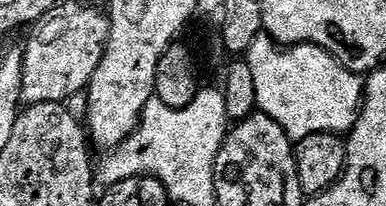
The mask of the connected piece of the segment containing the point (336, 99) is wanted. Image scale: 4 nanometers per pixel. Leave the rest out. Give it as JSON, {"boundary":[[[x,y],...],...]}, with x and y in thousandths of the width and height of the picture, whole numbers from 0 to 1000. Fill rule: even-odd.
{"boundary":[[[679,165],[658,184],[658,223],[648,223],[637,286],[658,359],[666,529],[710,573],[710,592],[741,631],[759,689],[826,641],[899,650],[912,636],[938,500],[935,374],[889,330],[839,233],[816,233],[811,214],[728,223],[694,170]]]}

